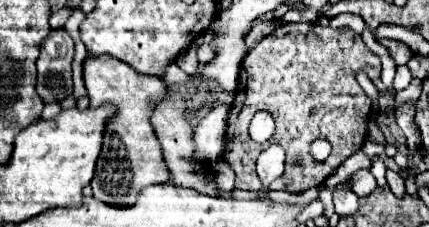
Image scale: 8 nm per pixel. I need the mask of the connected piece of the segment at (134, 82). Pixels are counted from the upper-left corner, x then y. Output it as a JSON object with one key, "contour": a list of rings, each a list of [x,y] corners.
{"contour":[[[96,58],[96,62],[84,62],[84,82],[90,96],[90,106],[96,108],[104,102],[116,104],[118,112],[108,122],[104,132],[102,152],[96,162],[96,172],[90,182],[94,198],[108,206],[134,206],[136,196],[144,186],[170,182],[170,170],[162,158],[162,146],[150,124],[152,110],[168,94],[166,82],[160,78],[140,78],[132,74],[122,62],[112,62],[112,58]]]}

